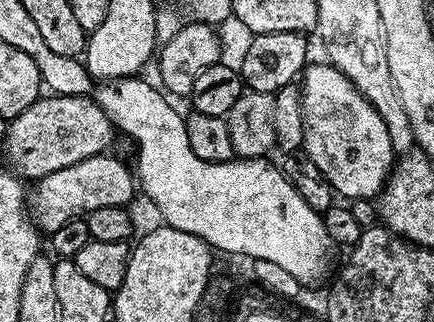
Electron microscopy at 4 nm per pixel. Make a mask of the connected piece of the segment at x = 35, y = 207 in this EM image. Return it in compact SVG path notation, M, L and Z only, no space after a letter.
M112 154L94 156L85 162L77 162L77 166L65 166L65 170L57 170L57 174L49 174L34 185L29 196L29 211L35 227L50 234L61 230L65 222L85 218L93 210L101 206L130 205L130 200L137 196L137 180L131 172Z

